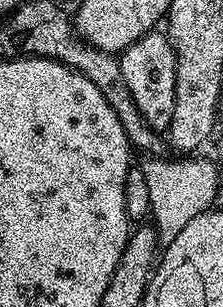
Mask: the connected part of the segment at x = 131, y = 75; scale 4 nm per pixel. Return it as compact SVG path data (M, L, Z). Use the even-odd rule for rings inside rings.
M164 32L145 33L131 47L119 54L123 83L127 83L127 91L131 91L131 99L135 99L135 107L143 115L143 119L155 130L168 130L171 123L171 111L175 111L175 67L177 56L173 45Z

